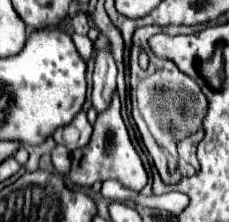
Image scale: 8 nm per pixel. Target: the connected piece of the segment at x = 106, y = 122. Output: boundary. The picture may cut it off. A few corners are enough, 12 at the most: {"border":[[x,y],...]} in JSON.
{"border":[[117,93],[97,115],[69,179],[117,179],[133,191],[147,173],[131,145]]}

